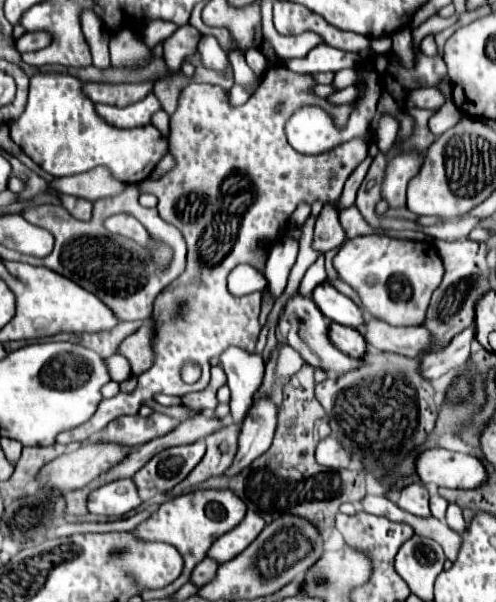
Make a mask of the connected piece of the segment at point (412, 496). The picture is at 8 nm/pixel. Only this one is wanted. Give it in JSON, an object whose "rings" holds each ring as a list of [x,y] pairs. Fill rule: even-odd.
{"rings":[[[412,483],[412,485],[408,485],[400,491],[400,497],[398,497],[396,505],[404,511],[412,511],[414,515],[428,517],[430,515],[428,499],[430,499],[428,487],[422,485],[422,483]]]}

